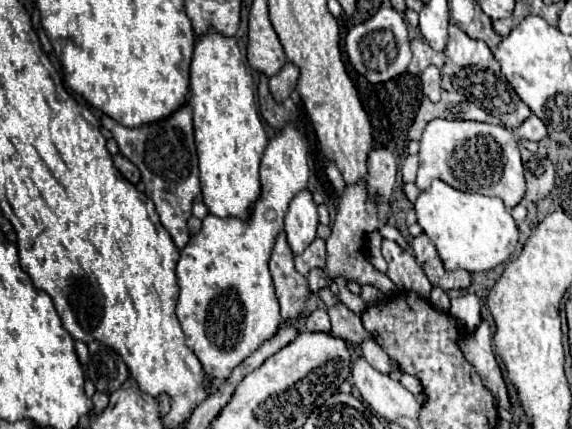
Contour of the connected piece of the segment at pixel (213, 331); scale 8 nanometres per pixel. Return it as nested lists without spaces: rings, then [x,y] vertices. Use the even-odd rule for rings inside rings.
[[[287,124],[265,148],[261,160],[261,194],[257,202],[249,208],[247,218],[245,220],[235,216],[219,218],[207,214],[203,218],[201,230],[195,236],[191,236],[187,246],[181,250],[181,256],[175,264],[175,274],[179,284],[179,300],[175,312],[185,332],[187,346],[195,352],[205,372],[213,378],[225,380],[237,364],[241,364],[265,340],[271,340],[281,326],[279,302],[269,272],[269,258],[277,236],[283,232],[283,218],[289,208],[289,202],[297,192],[307,188],[307,178],[309,178],[307,142],[295,124]]]

